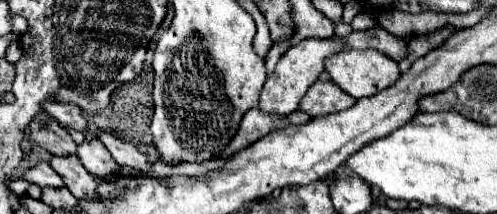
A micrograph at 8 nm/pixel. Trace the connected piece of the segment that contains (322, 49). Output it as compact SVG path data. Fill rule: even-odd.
M331 37L331 39L303 39L303 43L293 45L287 49L287 53L281 57L281 61L277 63L275 75L267 77L265 87L261 91L261 101L259 101L259 109L263 109L265 113L273 115L289 115L299 107L301 97L307 93L307 89L319 79L319 75L323 73L323 61L335 53L345 51L345 43L341 37Z

